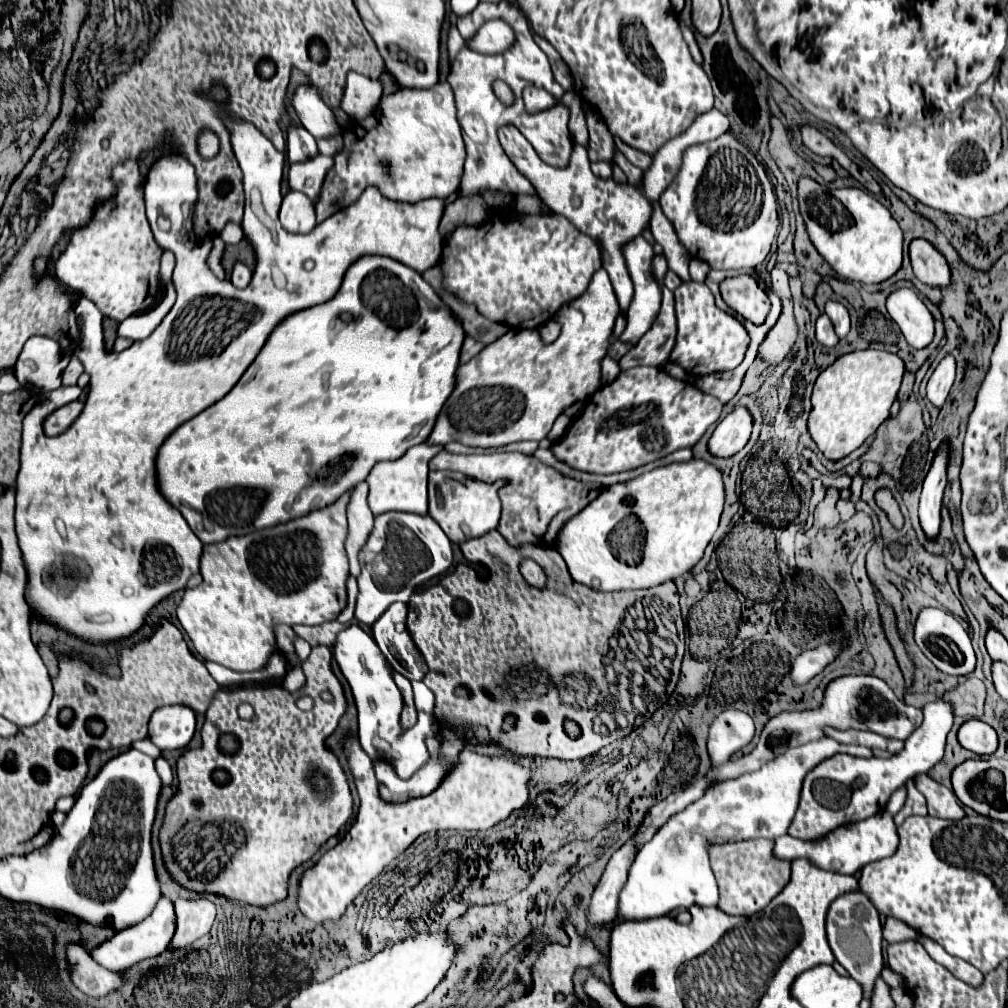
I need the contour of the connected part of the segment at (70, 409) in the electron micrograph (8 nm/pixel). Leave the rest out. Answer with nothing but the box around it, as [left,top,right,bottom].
[42,400,84,436]

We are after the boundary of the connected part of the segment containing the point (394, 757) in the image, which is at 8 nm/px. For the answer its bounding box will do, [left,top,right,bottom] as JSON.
[334,626,438,778]

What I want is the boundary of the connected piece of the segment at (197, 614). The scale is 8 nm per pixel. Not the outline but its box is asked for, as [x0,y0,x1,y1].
[176,488,354,672]

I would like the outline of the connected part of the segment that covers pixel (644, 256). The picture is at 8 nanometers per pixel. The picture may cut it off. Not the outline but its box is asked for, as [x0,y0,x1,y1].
[620,236,660,344]

